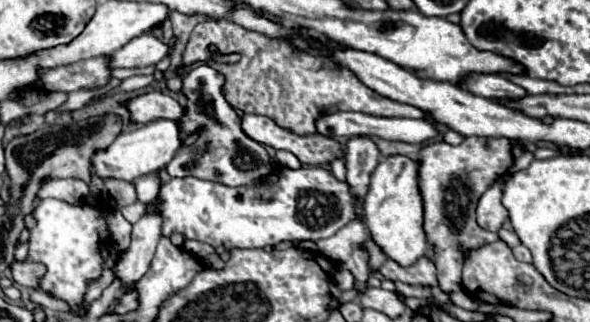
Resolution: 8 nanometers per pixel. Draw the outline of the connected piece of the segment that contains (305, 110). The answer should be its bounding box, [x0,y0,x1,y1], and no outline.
[183,20,429,136]

